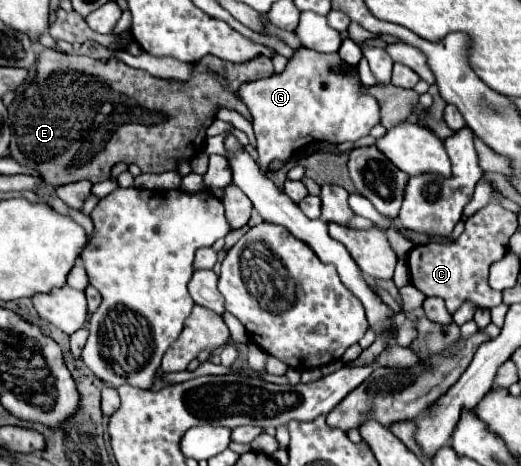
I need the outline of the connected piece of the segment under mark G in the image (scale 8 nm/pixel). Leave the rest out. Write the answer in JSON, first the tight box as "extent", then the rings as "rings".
{"extent":[236,49,380,169],"rings":[[[296,49],[294,55],[288,59],[282,73],[274,73],[266,79],[246,81],[236,91],[236,97],[248,107],[252,117],[252,127],[256,135],[256,151],[258,151],[258,165],[260,169],[268,169],[270,161],[282,159],[286,161],[290,155],[300,153],[304,147],[310,149],[310,143],[318,141],[358,141],[360,137],[368,135],[374,125],[380,123],[380,105],[370,93],[362,93],[360,75],[350,67],[346,61],[338,57],[338,53],[318,53],[312,49]]]}

